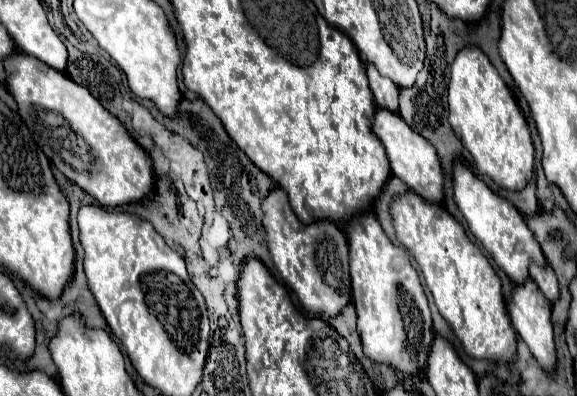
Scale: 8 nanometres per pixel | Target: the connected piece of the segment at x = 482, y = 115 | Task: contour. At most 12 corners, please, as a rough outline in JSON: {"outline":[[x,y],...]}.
{"outline":[[478,46],[458,52],[448,120],[478,170],[524,190],[524,114]]}

